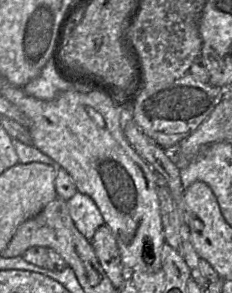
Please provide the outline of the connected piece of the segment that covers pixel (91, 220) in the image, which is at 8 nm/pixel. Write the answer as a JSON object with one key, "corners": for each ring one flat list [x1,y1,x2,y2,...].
{"corners":[[77,192,67,201,69,215,77,230,88,240,92,240,104,219,91,197]]}

